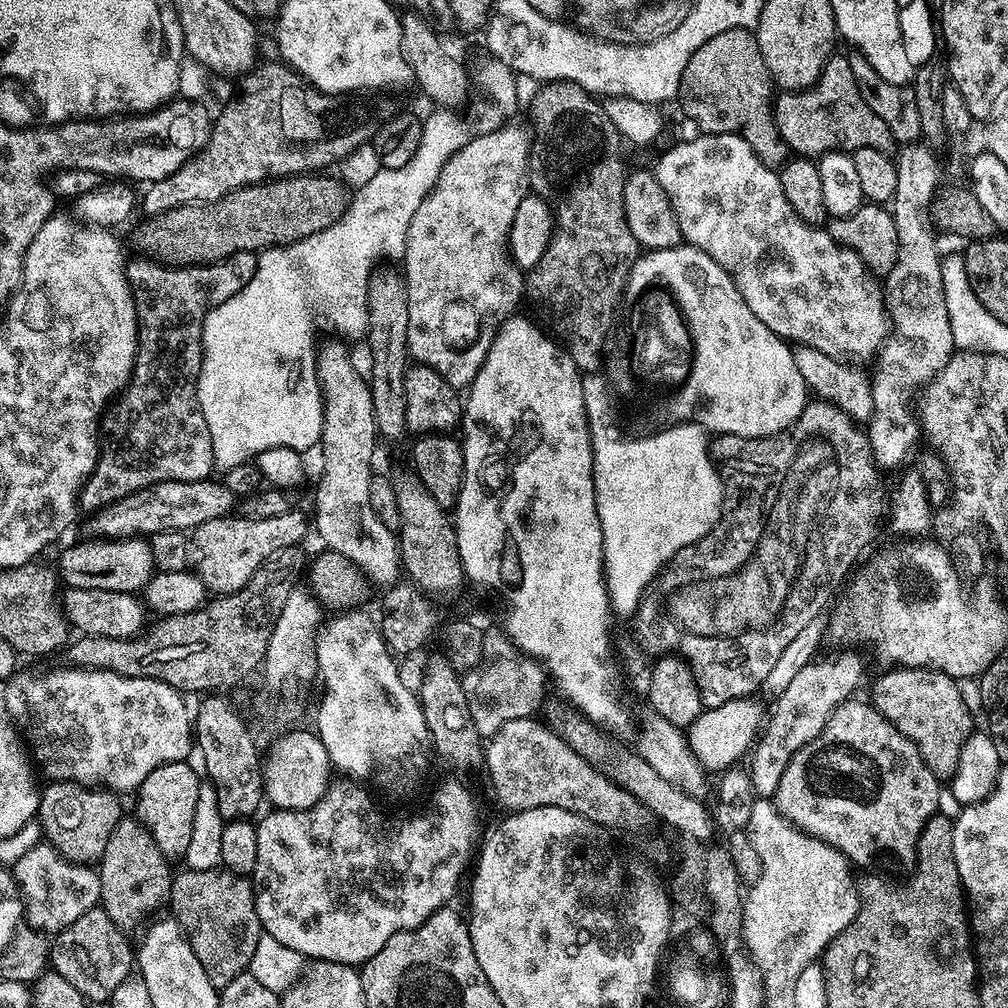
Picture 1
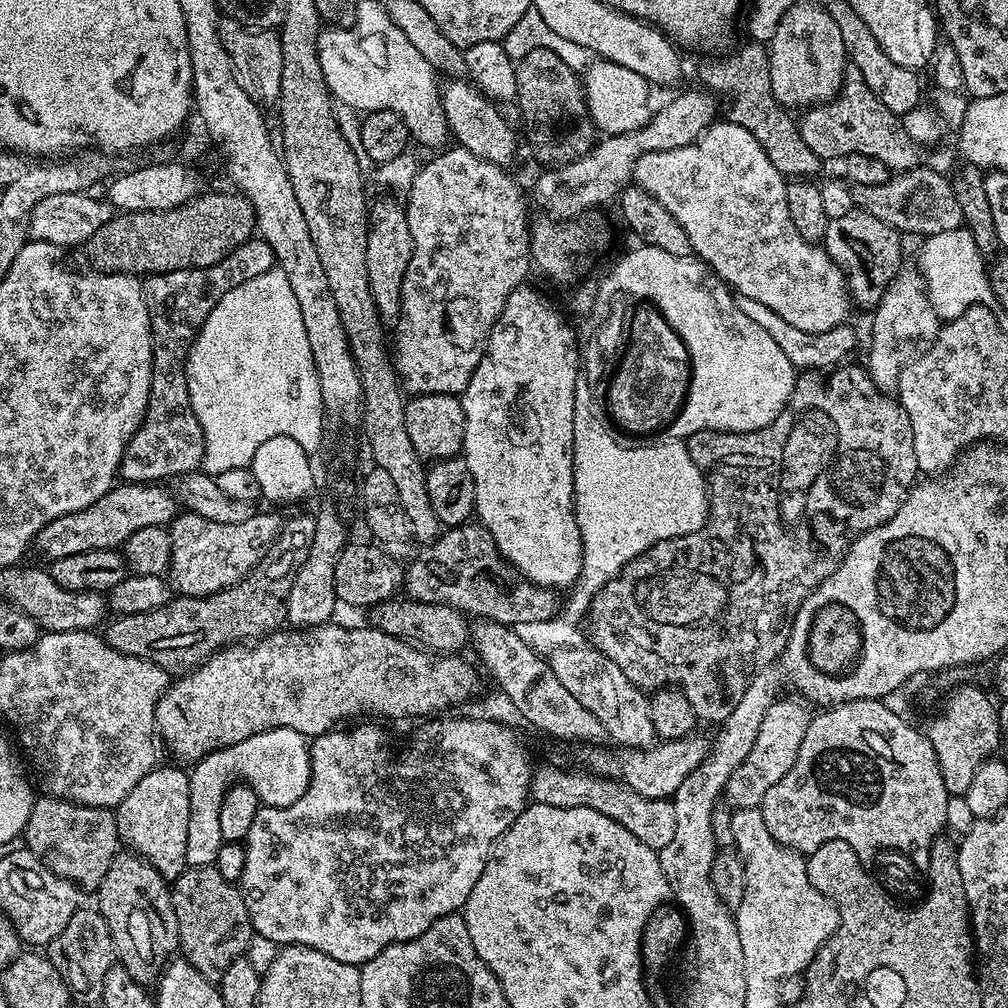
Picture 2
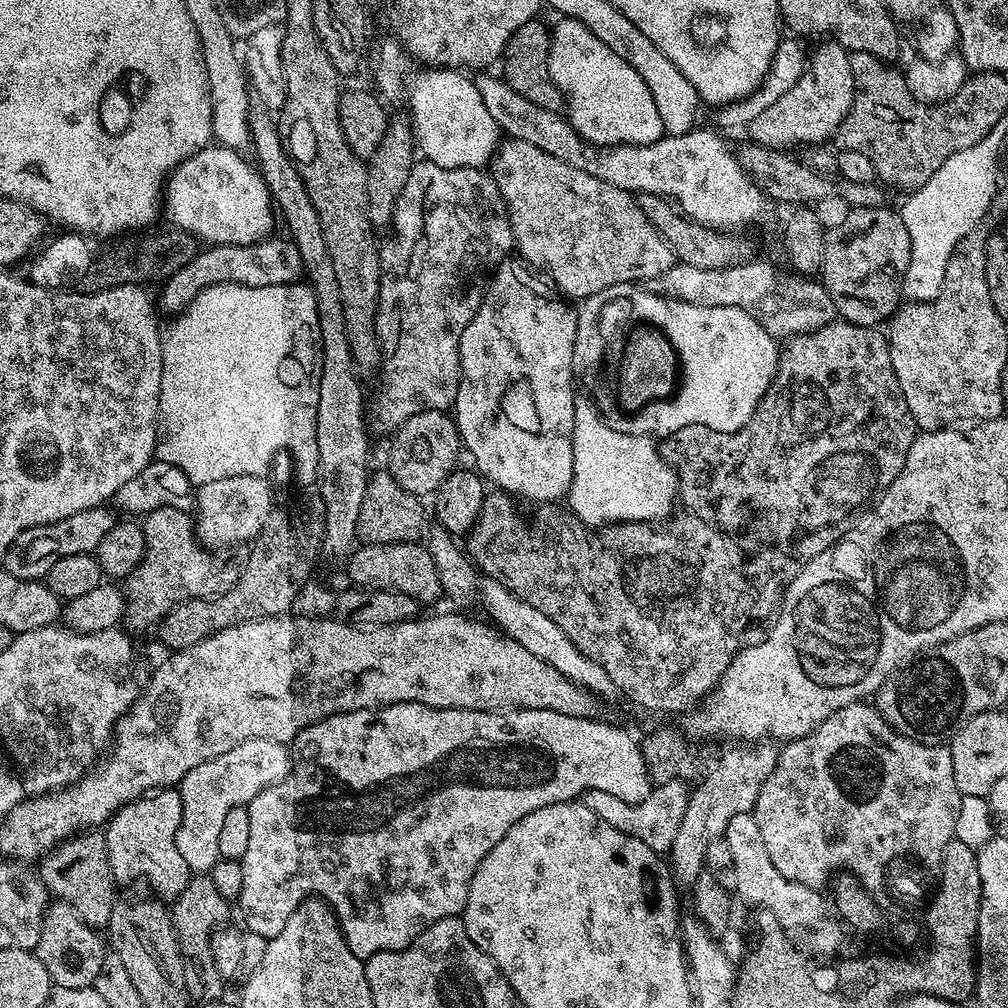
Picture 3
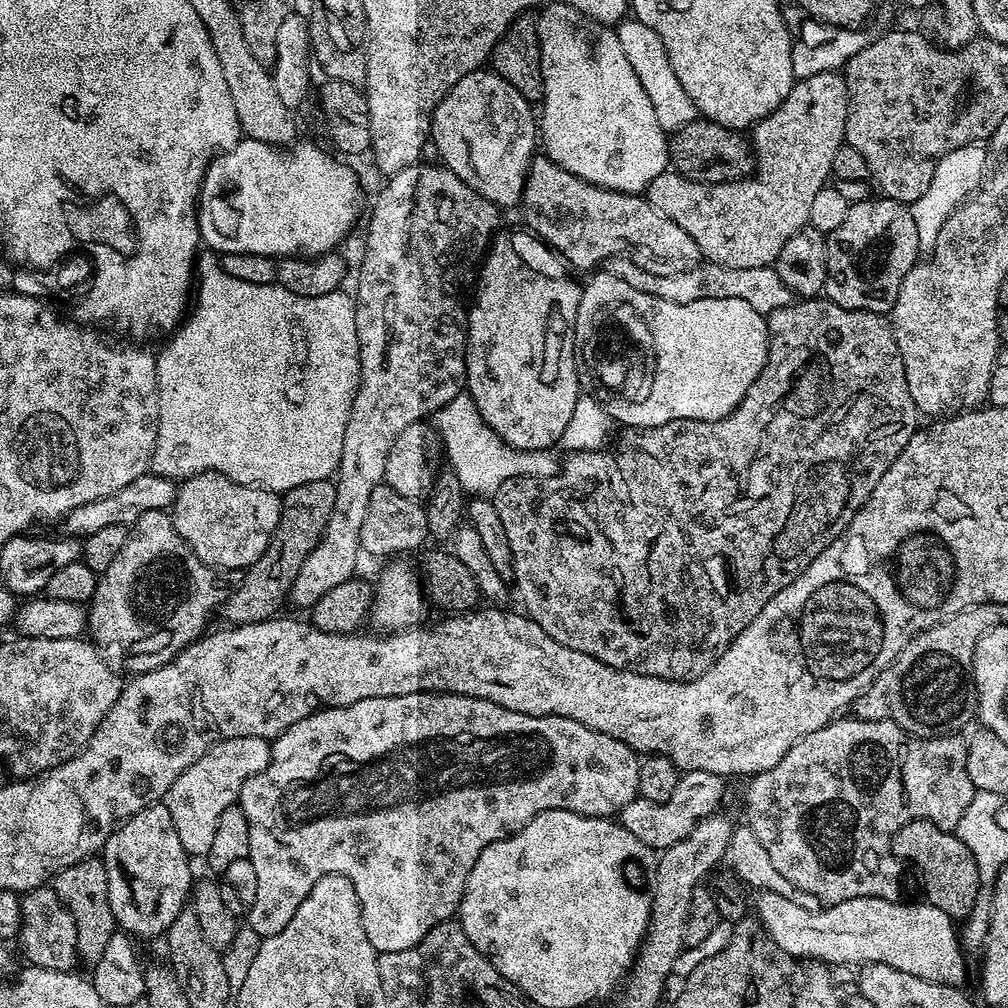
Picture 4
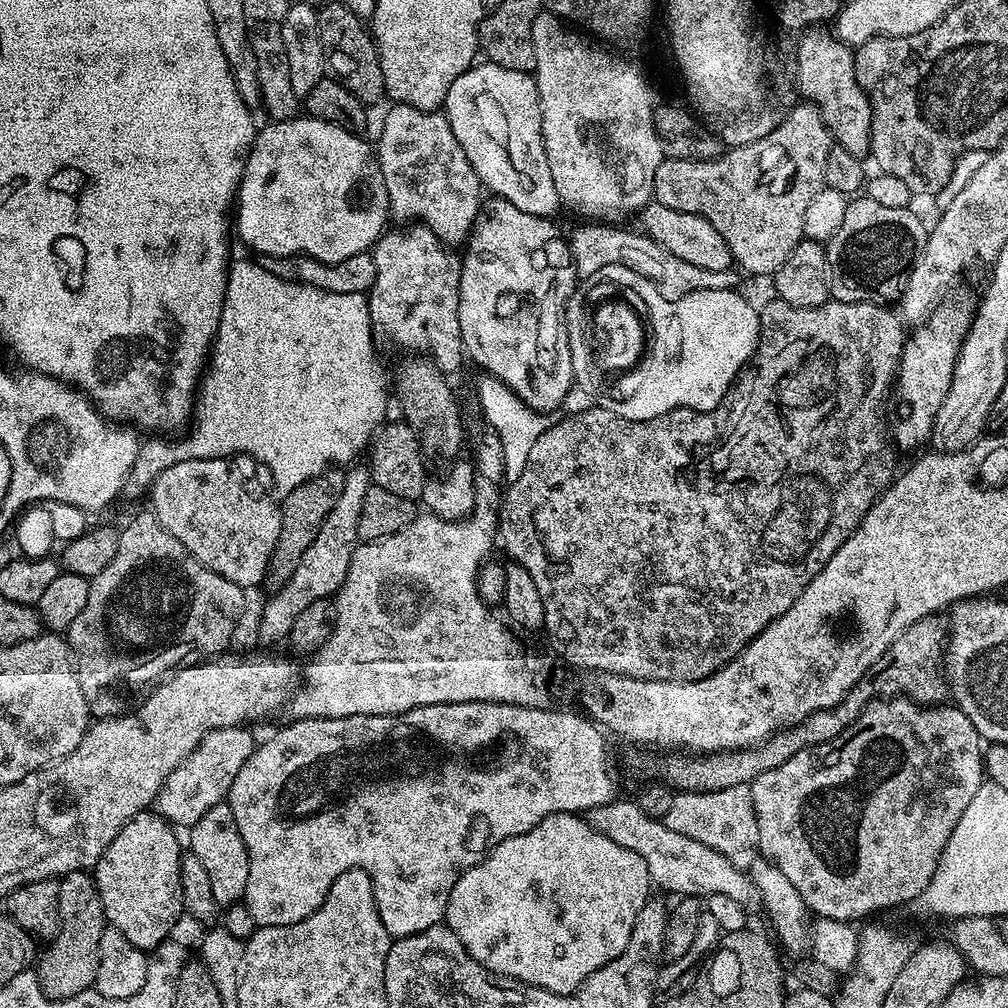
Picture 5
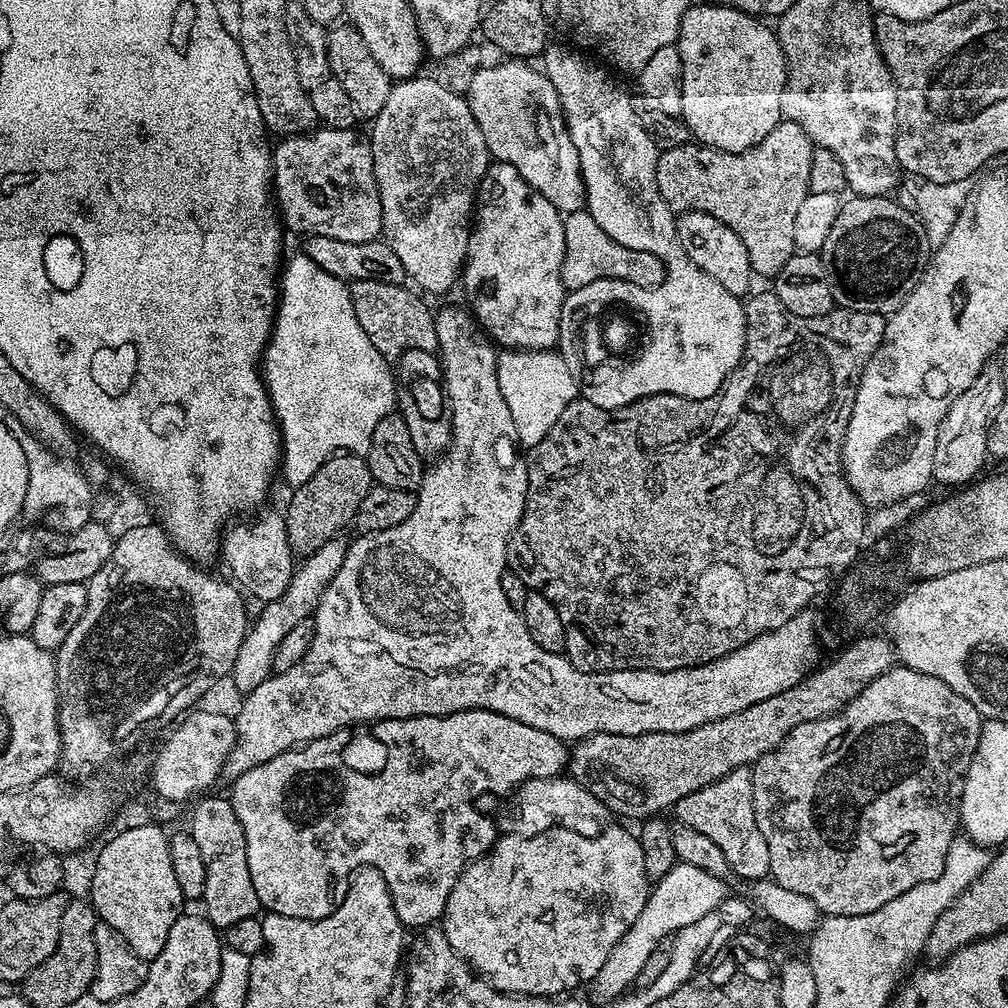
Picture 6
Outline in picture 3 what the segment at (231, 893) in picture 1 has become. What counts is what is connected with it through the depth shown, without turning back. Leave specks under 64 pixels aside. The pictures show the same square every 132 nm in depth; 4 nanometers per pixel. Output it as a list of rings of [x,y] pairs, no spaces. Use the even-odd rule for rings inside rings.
[[[196,874],[191,877],[176,899],[171,901],[172,925],[178,938],[180,953],[184,959],[184,977],[188,987],[188,995],[193,1001],[218,1000],[225,994],[226,982],[222,974],[218,974],[218,966],[214,966],[214,954],[210,954],[210,938],[214,931],[212,916],[220,916],[230,908],[230,901],[218,894],[211,875]]]

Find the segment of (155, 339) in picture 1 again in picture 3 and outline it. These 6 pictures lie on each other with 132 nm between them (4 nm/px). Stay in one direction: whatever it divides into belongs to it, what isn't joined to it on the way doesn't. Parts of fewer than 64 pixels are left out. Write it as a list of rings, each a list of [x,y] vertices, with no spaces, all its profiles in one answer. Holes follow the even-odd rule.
[[[291,238],[276,239],[259,240],[253,244],[214,244],[201,247],[195,258],[182,266],[182,270],[163,281],[164,289],[160,292],[160,300],[158,296],[159,307],[164,307],[171,314],[179,314],[197,294],[212,284],[282,286],[297,283],[305,275],[302,254],[298,254],[298,246]]]

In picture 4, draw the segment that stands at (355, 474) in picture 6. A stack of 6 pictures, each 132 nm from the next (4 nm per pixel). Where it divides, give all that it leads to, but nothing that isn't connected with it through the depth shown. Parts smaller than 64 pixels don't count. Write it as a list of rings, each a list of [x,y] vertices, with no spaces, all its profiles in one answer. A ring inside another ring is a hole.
[[[331,479],[318,482],[306,482],[306,486],[294,486],[294,490],[283,493],[281,499],[281,517],[278,518],[274,530],[260,558],[240,577],[240,585],[227,593],[222,605],[222,613],[229,625],[257,624],[263,620],[273,619],[281,611],[284,600],[292,595],[294,578],[298,578],[298,570],[302,570],[302,562],[310,558],[310,550],[318,546],[320,537],[324,535],[324,527],[330,518],[330,510],[334,510],[334,494],[336,485]]]

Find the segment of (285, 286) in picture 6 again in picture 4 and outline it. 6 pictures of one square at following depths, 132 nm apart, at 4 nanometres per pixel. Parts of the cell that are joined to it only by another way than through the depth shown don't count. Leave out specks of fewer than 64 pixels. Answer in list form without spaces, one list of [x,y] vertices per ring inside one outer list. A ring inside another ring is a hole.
[[[204,250],[196,257],[195,271],[198,273],[198,279],[194,284],[194,303],[190,311],[183,317],[182,323],[175,332],[171,333],[168,345],[156,356],[156,389],[158,390],[158,438],[152,451],[151,471],[173,482],[183,482],[194,475],[200,475],[203,472],[220,472],[232,480],[241,481],[255,488],[264,488],[266,491],[272,491],[277,494],[283,494],[294,490],[294,486],[306,486],[306,482],[318,482],[335,477],[336,468],[340,465],[342,458],[342,438],[346,434],[346,422],[350,418],[350,406],[356,397],[356,391],[360,385],[360,347],[356,341],[356,302],[347,291],[341,290],[322,294],[321,296],[303,296],[294,294],[277,284],[255,284],[254,282],[242,282],[242,278],[230,278],[220,266],[220,256],[211,250]]]

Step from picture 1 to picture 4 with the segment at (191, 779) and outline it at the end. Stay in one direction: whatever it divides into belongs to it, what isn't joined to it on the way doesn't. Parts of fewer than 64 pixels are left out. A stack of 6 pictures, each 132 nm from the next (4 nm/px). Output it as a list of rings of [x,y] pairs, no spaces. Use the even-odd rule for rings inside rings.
[[[149,803],[117,826],[103,846],[102,859],[117,929],[132,938],[163,937],[174,918],[185,911],[194,883],[188,851],[178,839],[178,830],[174,830],[167,803]]]

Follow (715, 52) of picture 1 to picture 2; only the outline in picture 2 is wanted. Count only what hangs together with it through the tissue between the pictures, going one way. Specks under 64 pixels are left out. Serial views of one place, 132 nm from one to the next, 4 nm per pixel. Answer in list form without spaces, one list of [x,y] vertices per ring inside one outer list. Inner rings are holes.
[[[758,42],[747,43],[730,54],[720,58],[713,57],[714,60],[700,72],[701,78],[704,79],[703,87],[717,93],[729,92],[732,95],[732,101],[728,104],[727,119],[742,126],[742,130],[750,130],[750,134],[758,138],[758,146],[766,150],[766,158],[774,162],[774,166],[783,176],[815,177],[815,172],[822,167],[821,158],[814,154],[814,150],[810,150],[810,146],[806,146],[806,142],[802,142],[797,117],[774,98],[770,86],[767,49]]]

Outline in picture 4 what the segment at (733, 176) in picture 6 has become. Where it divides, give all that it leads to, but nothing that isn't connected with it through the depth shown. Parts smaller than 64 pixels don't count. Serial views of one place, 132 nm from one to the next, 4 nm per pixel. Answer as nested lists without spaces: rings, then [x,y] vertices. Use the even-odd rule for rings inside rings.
[[[839,71],[823,72],[822,74],[814,74],[805,80],[797,80],[793,84],[790,94],[786,94],[782,106],[778,106],[778,110],[774,110],[769,116],[762,118],[751,129],[750,144],[756,157],[756,170],[751,176],[734,182],[707,184],[701,180],[692,180],[682,172],[665,170],[662,174],[658,174],[658,178],[654,178],[654,182],[648,184],[646,189],[647,202],[650,206],[657,208],[666,218],[678,222],[678,226],[682,226],[682,230],[686,230],[686,234],[690,234],[690,238],[694,238],[694,242],[698,242],[701,257],[705,261],[730,266],[731,268],[766,268],[775,265],[778,254],[782,254],[782,246],[786,246],[786,242],[790,242],[790,238],[794,238],[794,234],[798,234],[798,230],[802,230],[808,224],[810,206],[813,204],[816,195],[818,195],[818,190],[822,190],[829,183],[832,176],[832,167],[834,166],[834,154],[838,154],[841,144],[845,143],[844,131],[846,130],[847,117],[848,87]]]

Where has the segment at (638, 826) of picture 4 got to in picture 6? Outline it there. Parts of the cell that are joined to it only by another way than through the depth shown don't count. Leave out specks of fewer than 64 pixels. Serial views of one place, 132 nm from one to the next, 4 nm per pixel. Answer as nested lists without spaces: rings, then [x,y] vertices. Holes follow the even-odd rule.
[[[751,767],[736,768],[718,782],[702,786],[702,790],[694,790],[694,794],[686,794],[686,798],[677,802],[674,815],[679,823],[706,834],[722,850],[731,871],[745,882],[763,880],[769,875],[770,850],[766,850],[766,838],[762,838],[762,830],[758,830],[758,822],[754,818]]]

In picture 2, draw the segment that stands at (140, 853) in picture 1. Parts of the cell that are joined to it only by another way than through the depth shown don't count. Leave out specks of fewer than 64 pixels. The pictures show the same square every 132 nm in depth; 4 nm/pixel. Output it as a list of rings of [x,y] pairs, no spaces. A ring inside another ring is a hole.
[[[120,850],[117,851],[114,862],[110,862],[110,870],[106,870],[106,878],[102,878],[95,896],[98,910],[102,914],[102,918],[106,918],[106,926],[110,926],[110,938],[116,947],[118,963],[126,970],[130,970],[130,978],[134,978],[139,984],[155,985],[160,979],[164,965],[177,955],[180,947],[178,918],[174,914],[169,881],[164,880],[162,874],[158,874],[158,870],[154,870],[154,866],[150,866],[150,862],[146,862],[135,852]]]

